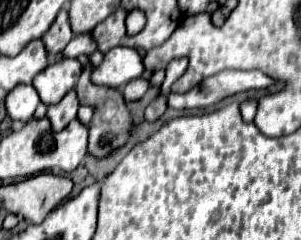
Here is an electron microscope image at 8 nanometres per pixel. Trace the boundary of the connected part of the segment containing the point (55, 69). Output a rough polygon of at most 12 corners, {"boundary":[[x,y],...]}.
{"boundary":[[77,60],[49,64],[33,80],[43,104],[57,104],[81,74]]}

